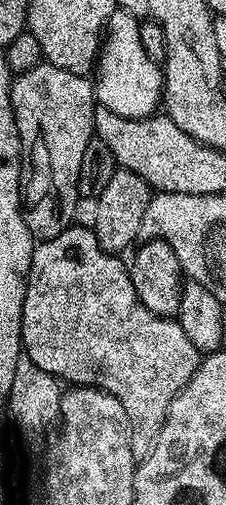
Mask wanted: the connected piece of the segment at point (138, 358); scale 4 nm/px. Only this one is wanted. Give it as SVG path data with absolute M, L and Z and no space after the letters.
M69 226L66 230L62 230L62 234L58 234L58 238L41 240L32 249L32 265L28 271L28 289L24 295L22 322L20 323L20 342L23 355L28 356L30 362L34 362L34 366L46 370L46 374L55 376L64 382L69 380L67 382L69 385L81 388L100 388L104 392L109 392L111 396L118 398L118 402L122 402L128 415L133 437L137 441L155 442L164 425L166 414L170 410L170 402L174 402L176 395L190 382L194 370L201 362L202 354L194 346L194 342L190 342L190 338L186 338L186 330L182 330L179 320L171 316L159 316L146 310L146 306L142 306L142 302L134 290L134 282L130 282L128 264L125 261L120 261L121 257L117 253L105 250L98 242L96 233L91 227L76 227Z

